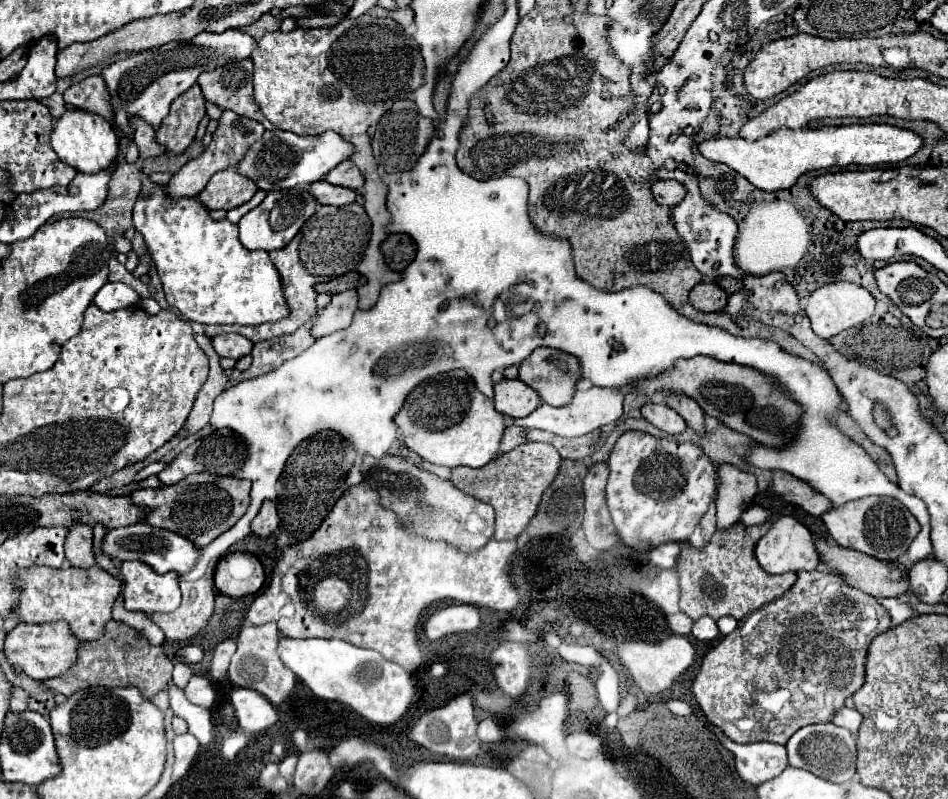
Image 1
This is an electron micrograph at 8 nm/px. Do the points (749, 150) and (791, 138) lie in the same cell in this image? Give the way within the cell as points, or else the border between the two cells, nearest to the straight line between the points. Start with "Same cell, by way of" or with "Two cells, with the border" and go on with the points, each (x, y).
Same cell, by way of (769, 157)

